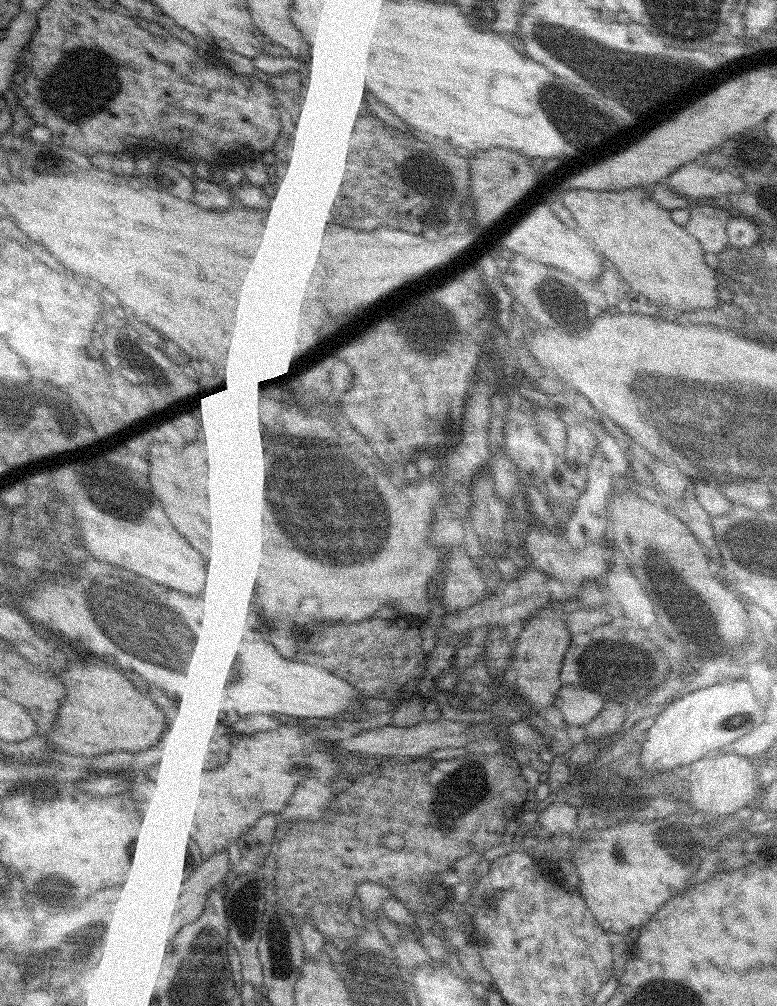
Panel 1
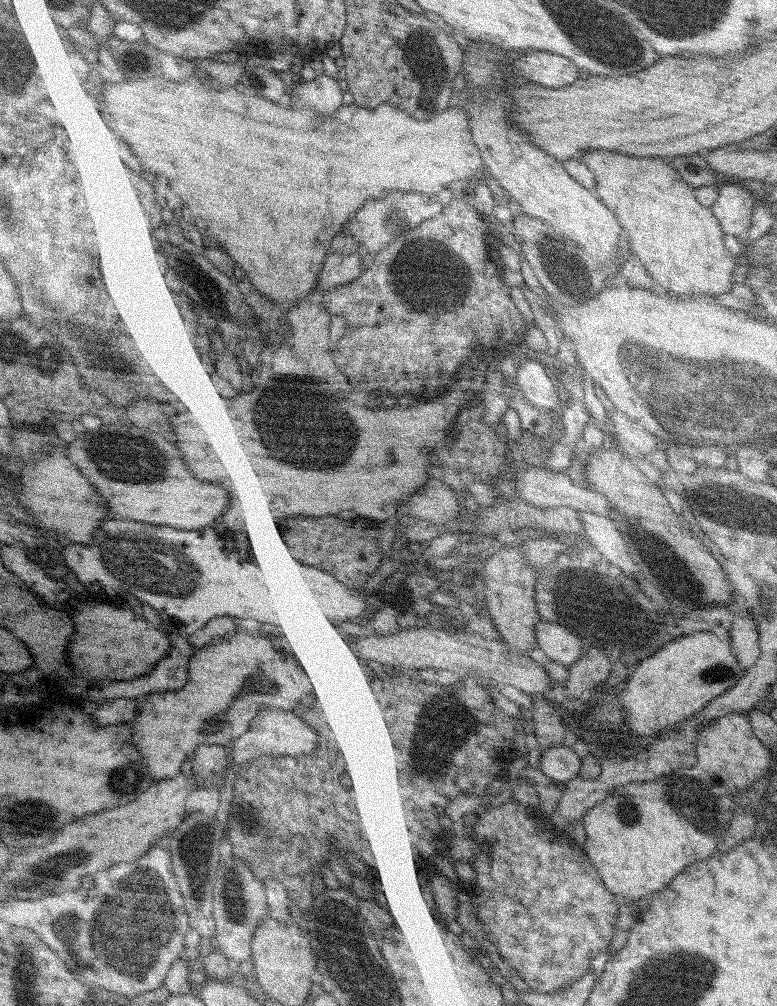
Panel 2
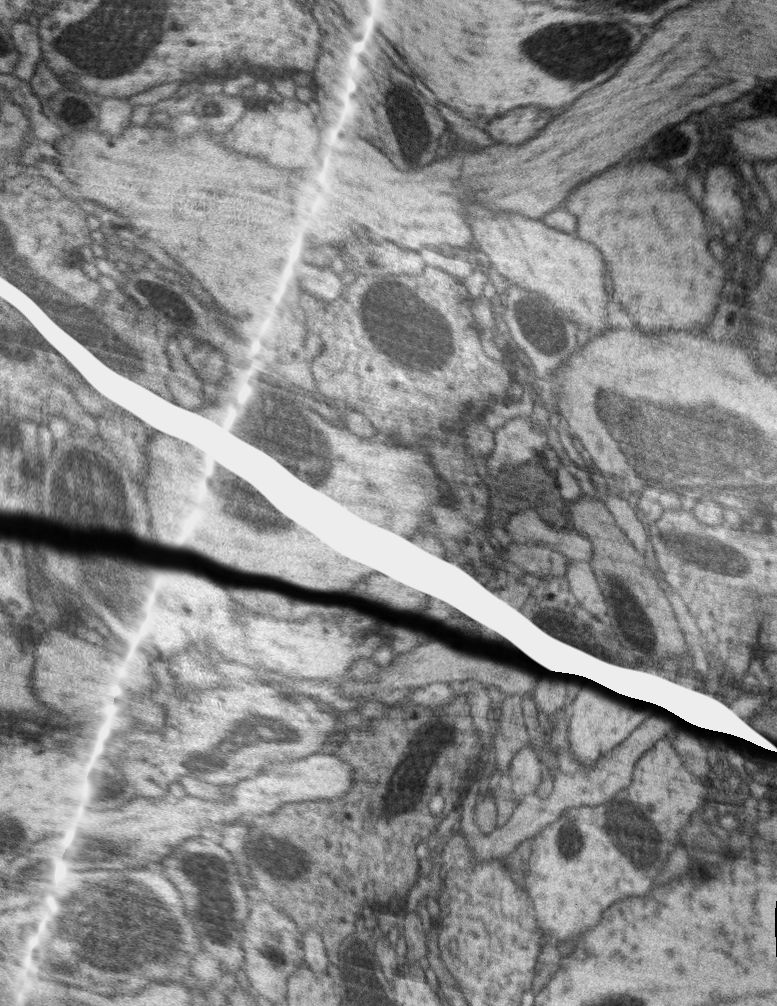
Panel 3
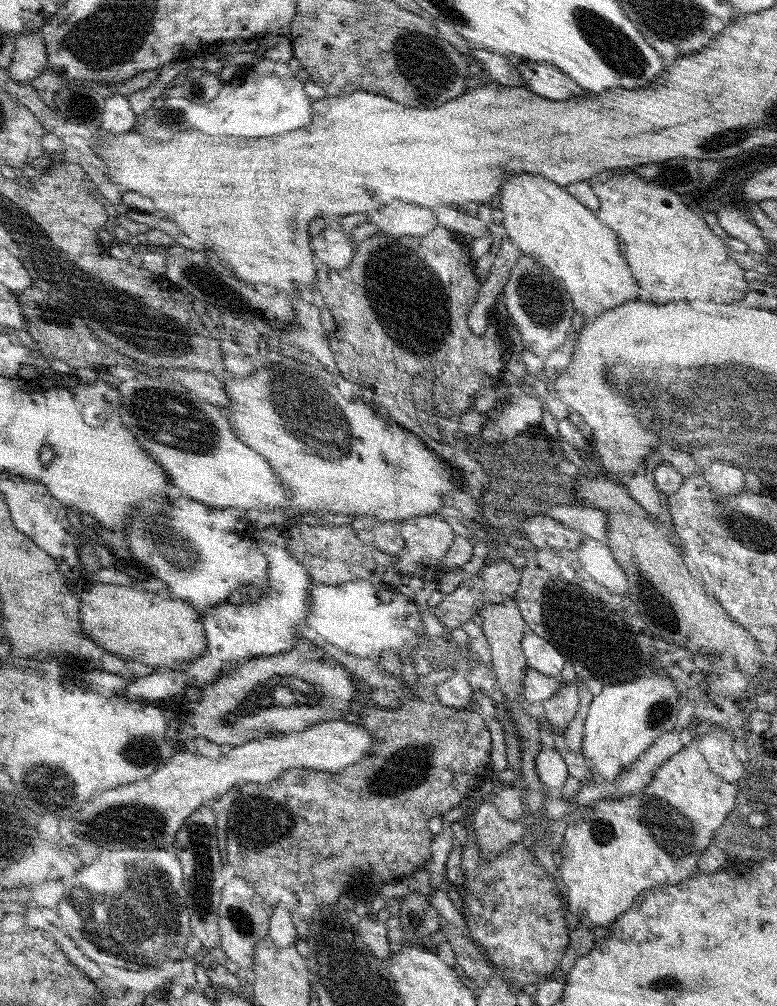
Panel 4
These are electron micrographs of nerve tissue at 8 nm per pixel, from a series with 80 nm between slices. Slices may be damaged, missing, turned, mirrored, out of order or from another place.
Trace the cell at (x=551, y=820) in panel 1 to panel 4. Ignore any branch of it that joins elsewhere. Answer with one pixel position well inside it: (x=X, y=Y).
(x=552, y=771)

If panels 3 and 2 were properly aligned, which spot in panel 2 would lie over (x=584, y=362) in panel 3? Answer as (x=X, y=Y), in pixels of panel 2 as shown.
(x=608, y=313)

